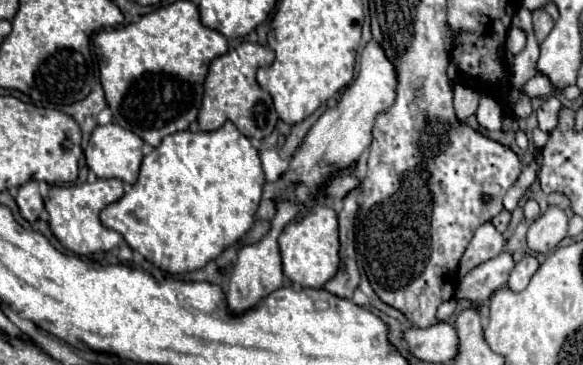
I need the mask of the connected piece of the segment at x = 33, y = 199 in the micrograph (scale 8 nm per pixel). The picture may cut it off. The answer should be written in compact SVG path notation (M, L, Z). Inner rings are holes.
M28 181L24 185L18 187L18 195L16 195L16 203L20 209L20 215L34 223L38 219L38 215L44 211L44 203L42 203L42 195L38 191L38 183L36 181Z

